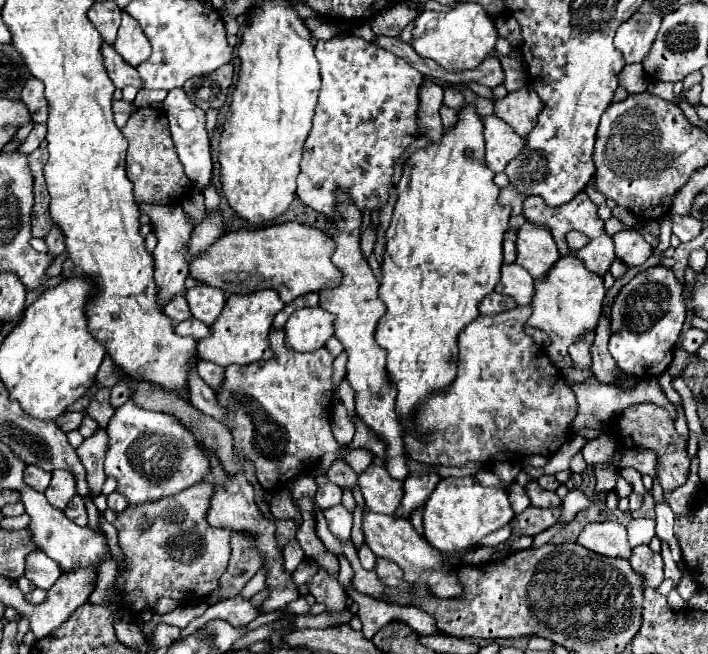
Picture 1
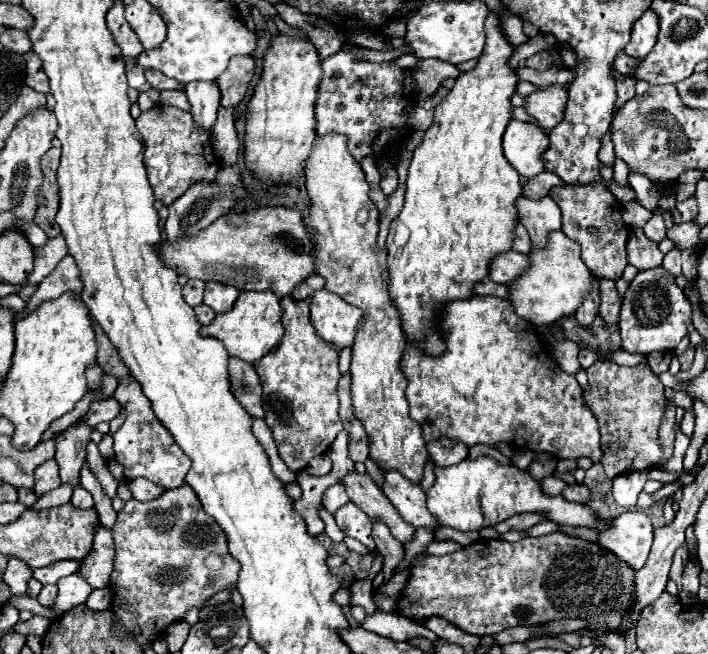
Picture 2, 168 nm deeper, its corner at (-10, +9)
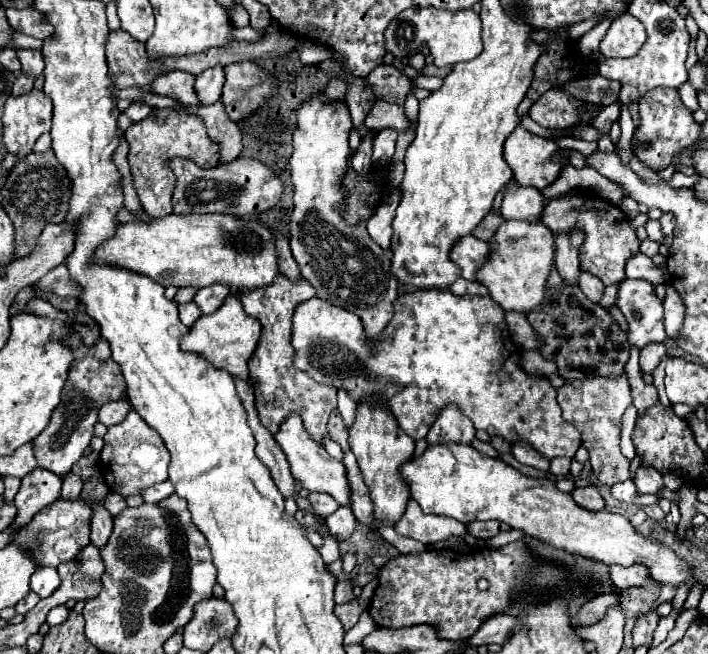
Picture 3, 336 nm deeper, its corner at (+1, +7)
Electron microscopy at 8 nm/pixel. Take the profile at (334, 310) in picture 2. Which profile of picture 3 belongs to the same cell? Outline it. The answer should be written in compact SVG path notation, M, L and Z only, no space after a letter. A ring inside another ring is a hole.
M441 289L399 295L395 301L395 315L383 331L383 341L365 341L361 319L355 313L313 297L299 303L295 309L293 347L297 351L297 369L309 373L315 381L323 381L323 385L345 389L355 401L365 397L365 393L383 391L401 429L415 441L425 439L439 413L453 403L473 421L477 431L485 431L491 437L503 437L509 443L525 441L547 459L561 455L573 457L581 445L579 429L561 417L561 407L555 399L551 381L547 377L531 377L521 369L521 355L509 335L505 311L489 295L457 297Z

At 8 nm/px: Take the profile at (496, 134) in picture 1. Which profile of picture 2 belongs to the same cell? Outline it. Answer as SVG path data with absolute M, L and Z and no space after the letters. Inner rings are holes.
M514 119L504 133L504 155L510 165L526 179L544 171L542 155L548 145L548 135L532 123Z

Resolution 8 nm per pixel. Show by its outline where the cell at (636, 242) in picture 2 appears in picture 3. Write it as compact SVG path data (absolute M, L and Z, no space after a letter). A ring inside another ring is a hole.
M635 253L627 265L625 265L625 273L629 279L647 279L653 285L665 283L663 273L657 269L657 265L643 253Z

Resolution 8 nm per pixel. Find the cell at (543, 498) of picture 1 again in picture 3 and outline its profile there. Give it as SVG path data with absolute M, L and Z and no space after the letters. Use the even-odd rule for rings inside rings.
M587 485L587 487L577 487L571 491L571 497L577 505L589 509L589 511L599 511L603 509L603 497L599 495L599 489L595 485Z

